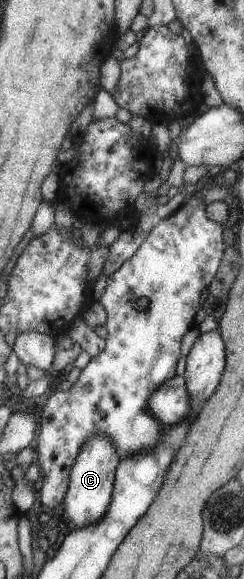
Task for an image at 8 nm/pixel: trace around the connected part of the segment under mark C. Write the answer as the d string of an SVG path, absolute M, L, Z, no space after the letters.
M95 434L89 437L87 443L83 443L70 467L69 489L62 499L64 507L61 519L69 530L89 526L105 515L113 495L114 474L119 462L118 452L108 435Z

